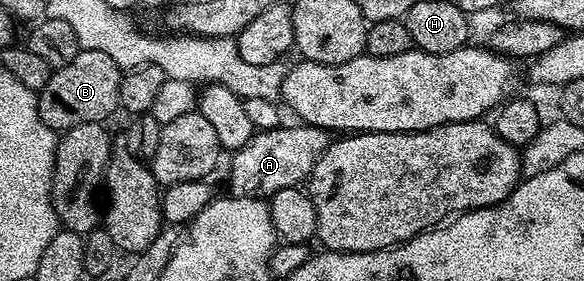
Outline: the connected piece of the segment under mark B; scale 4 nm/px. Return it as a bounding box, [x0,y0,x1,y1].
[37,49,124,134]

